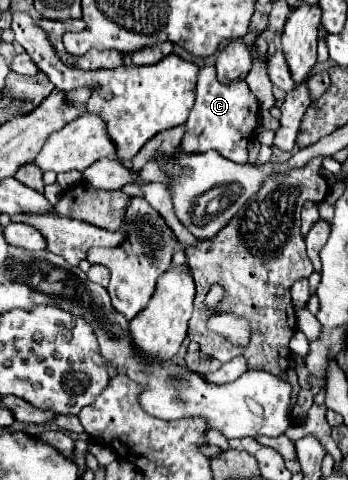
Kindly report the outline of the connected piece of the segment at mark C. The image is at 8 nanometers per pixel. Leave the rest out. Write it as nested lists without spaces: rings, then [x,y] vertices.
[[[204,66],[200,68],[196,86],[196,104],[186,120],[186,134],[180,142],[180,150],[206,152],[212,148],[218,150],[228,160],[244,164],[248,162],[248,140],[252,140],[256,134],[254,130],[258,126],[258,112],[260,112],[258,98],[252,94],[246,80],[222,84],[216,78],[216,68]]]

